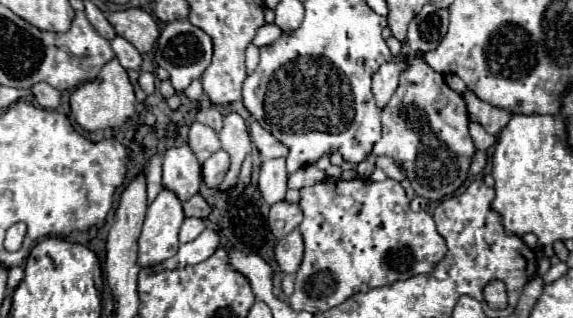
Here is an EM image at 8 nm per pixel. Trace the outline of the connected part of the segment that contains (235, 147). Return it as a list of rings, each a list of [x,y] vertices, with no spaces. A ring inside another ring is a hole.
[[[230,113],[224,117],[224,127],[220,131],[220,143],[222,143],[222,149],[232,159],[230,171],[226,173],[226,179],[222,181],[222,187],[220,187],[226,191],[226,189],[234,187],[234,183],[238,181],[240,165],[242,165],[244,157],[252,151],[252,141],[248,135],[246,121],[238,113]]]

